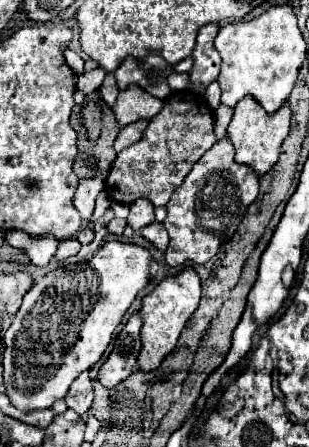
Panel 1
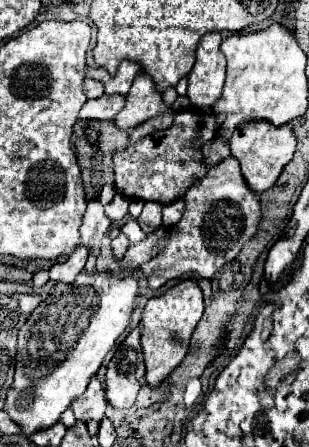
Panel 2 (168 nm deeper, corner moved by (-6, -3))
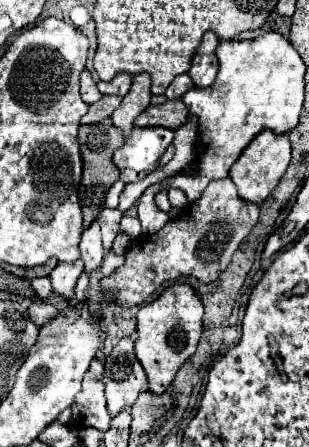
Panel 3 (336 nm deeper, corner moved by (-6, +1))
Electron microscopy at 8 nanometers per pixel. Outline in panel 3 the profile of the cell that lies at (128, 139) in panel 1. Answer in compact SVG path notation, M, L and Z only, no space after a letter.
M168 100L160 106L148 106L146 112L142 112L134 126L164 126L164 128L180 128L188 118L188 110L180 100Z

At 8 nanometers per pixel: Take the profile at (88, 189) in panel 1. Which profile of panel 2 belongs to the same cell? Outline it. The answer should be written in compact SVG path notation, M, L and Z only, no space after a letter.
M98 200L90 202L88 210L84 214L84 222L82 222L82 246L88 248L94 256L100 254L102 238L106 236L110 224L112 222L104 214L104 206Z

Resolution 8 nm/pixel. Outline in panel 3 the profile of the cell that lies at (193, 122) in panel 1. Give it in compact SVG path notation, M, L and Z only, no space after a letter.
M134 128L124 146L114 152L122 182L140 182L158 168L158 160L174 140L170 128Z

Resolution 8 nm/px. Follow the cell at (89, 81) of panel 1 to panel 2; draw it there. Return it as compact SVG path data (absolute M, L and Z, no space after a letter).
M84 76L84 94L86 98L100 98L104 94L104 86L88 76Z

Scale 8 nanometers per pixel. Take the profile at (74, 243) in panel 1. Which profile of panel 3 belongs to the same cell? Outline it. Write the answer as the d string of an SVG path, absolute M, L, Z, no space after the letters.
M80 258L76 262L60 262L50 272L52 290L64 298L72 298L74 296L74 284L82 272L84 272L84 264L80 264Z

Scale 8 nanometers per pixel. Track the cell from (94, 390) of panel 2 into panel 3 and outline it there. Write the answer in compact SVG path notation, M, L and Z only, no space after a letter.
M88 370L82 380L82 390L72 404L74 422L80 426L94 426L98 430L106 430L110 426L110 412L106 410L104 398L104 382L102 376Z

